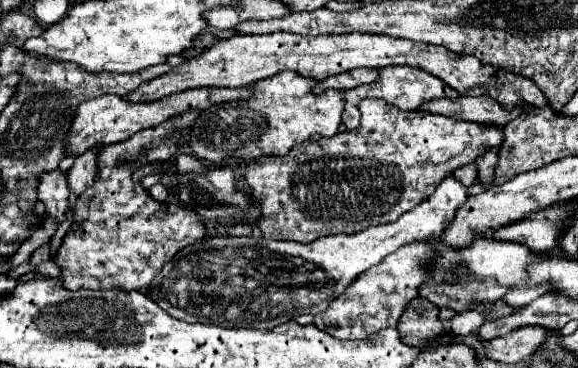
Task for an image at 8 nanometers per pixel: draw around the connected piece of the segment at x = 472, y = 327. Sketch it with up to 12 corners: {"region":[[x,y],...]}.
{"region":[[477,309],[455,315],[451,331],[475,333],[487,319]]}

